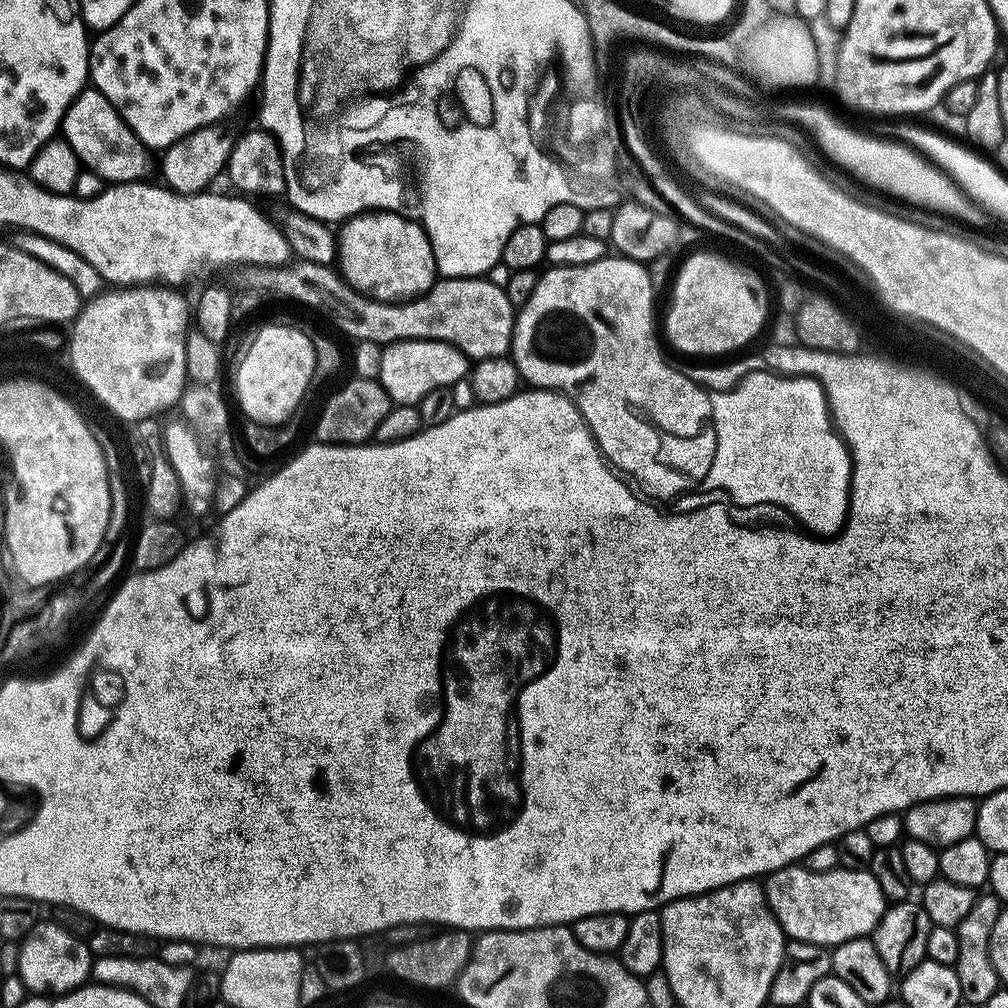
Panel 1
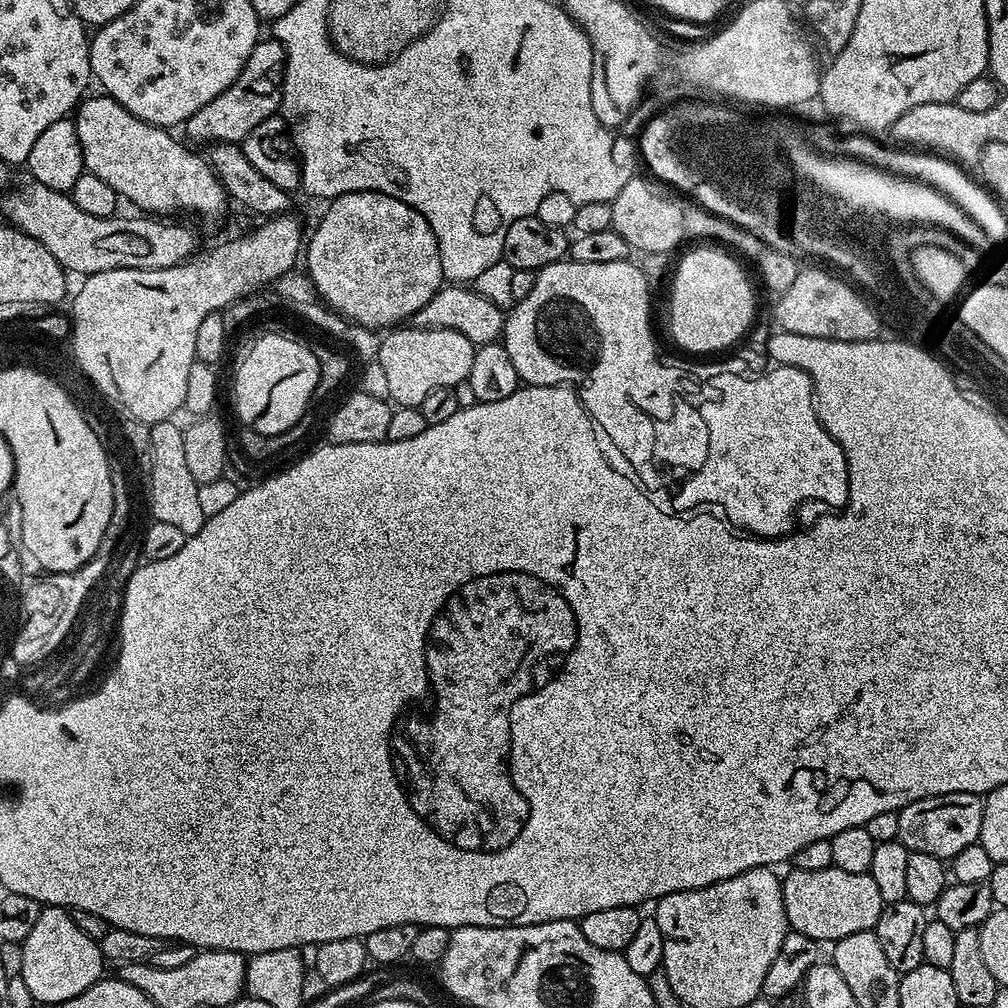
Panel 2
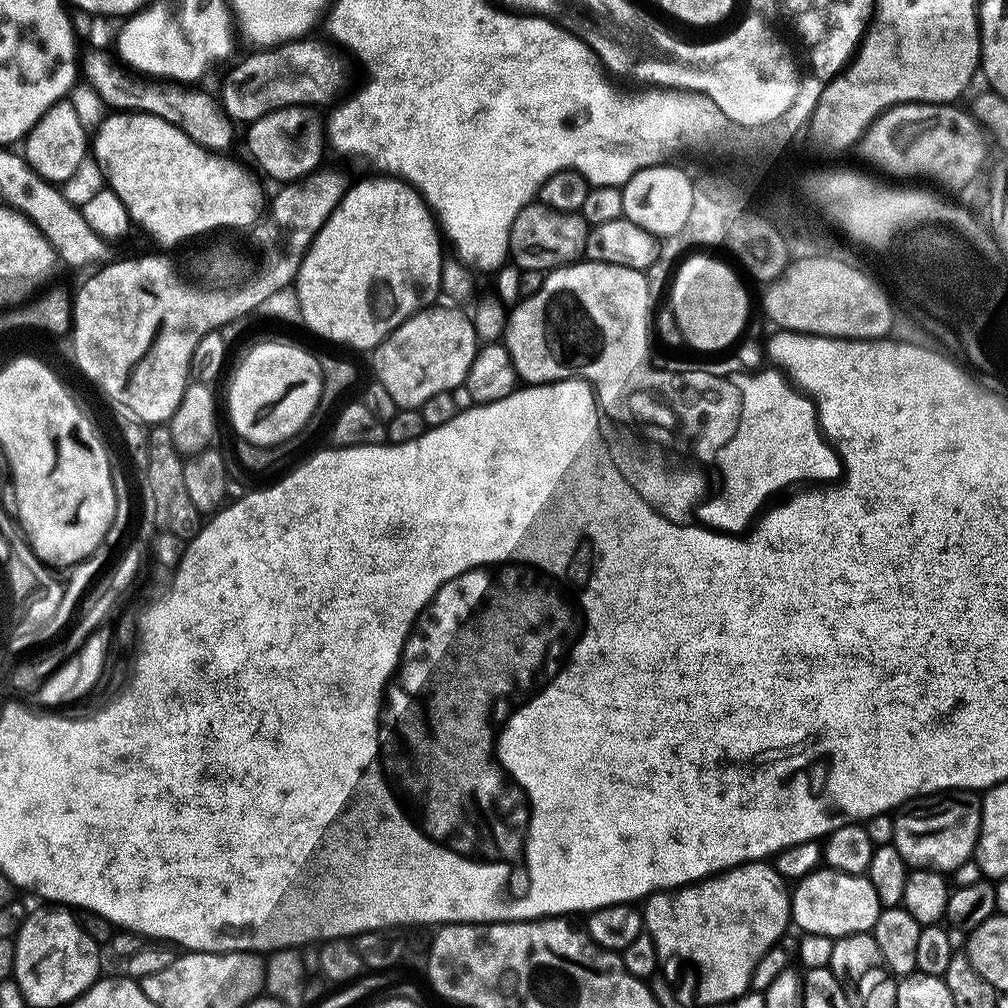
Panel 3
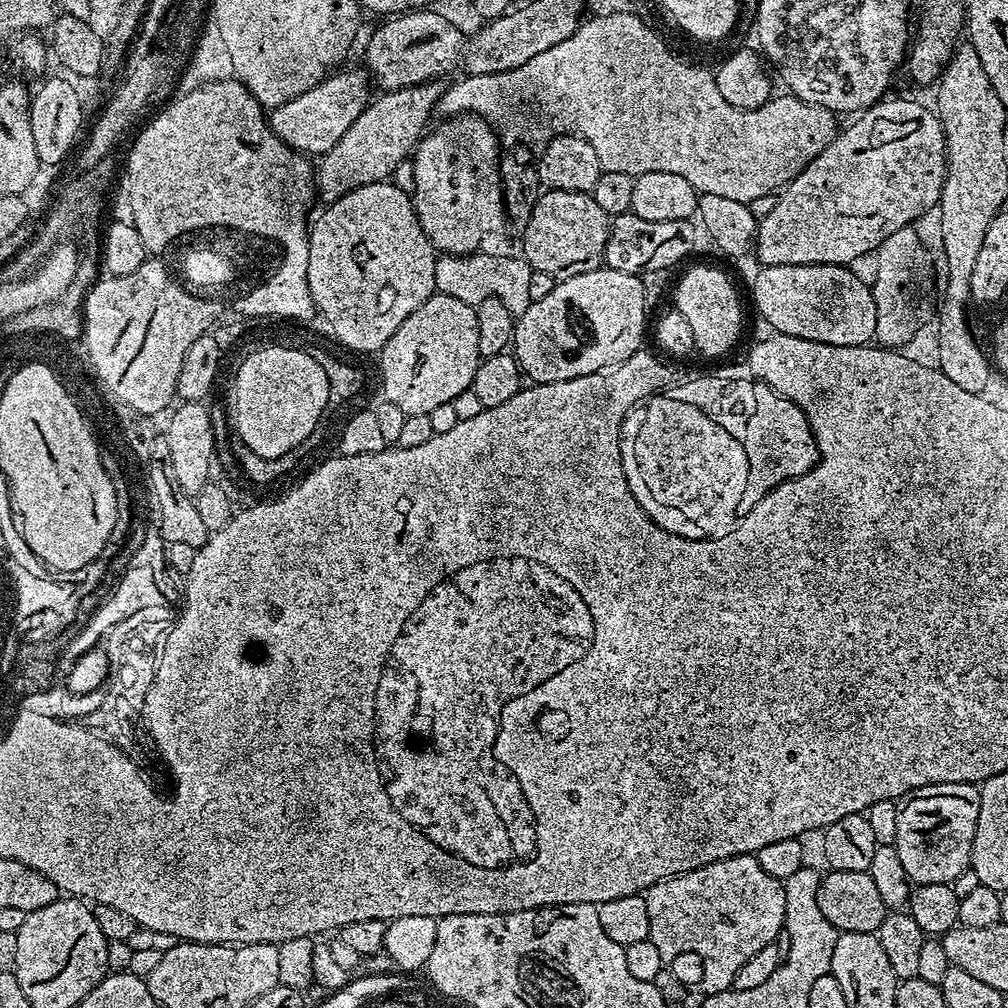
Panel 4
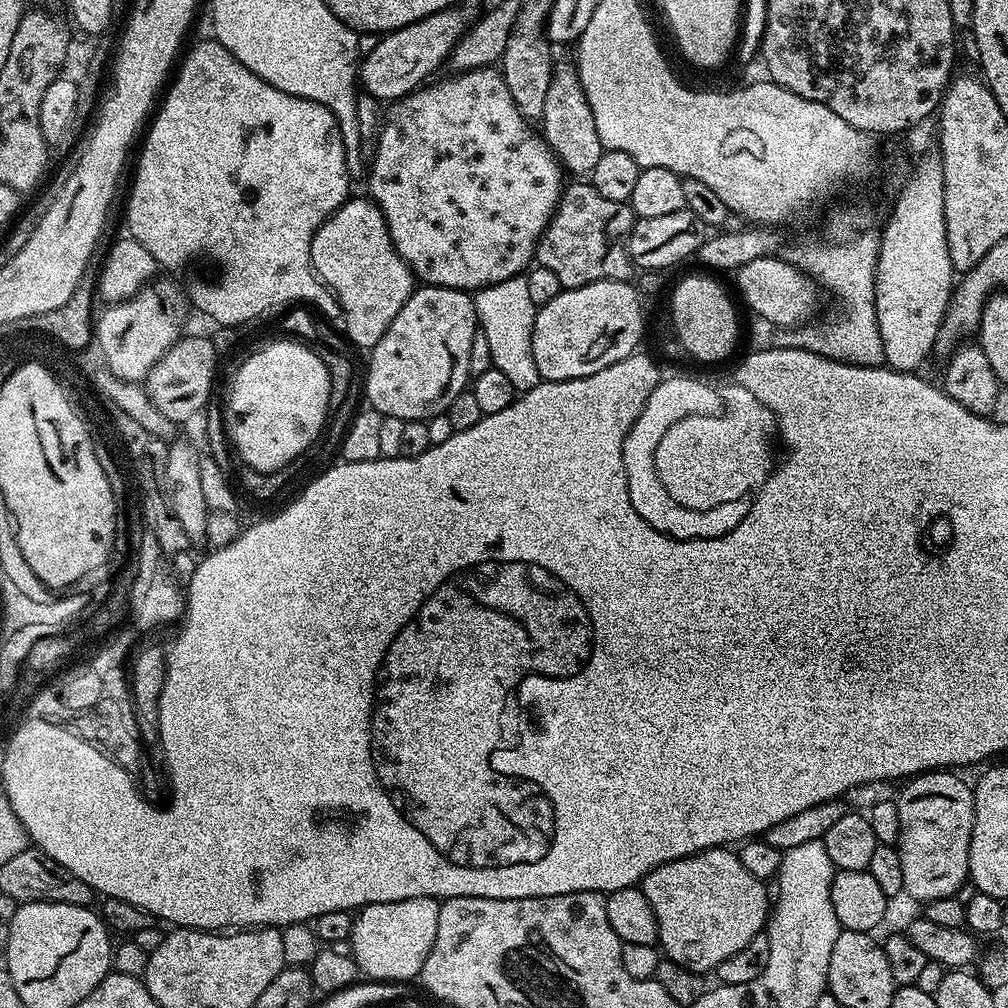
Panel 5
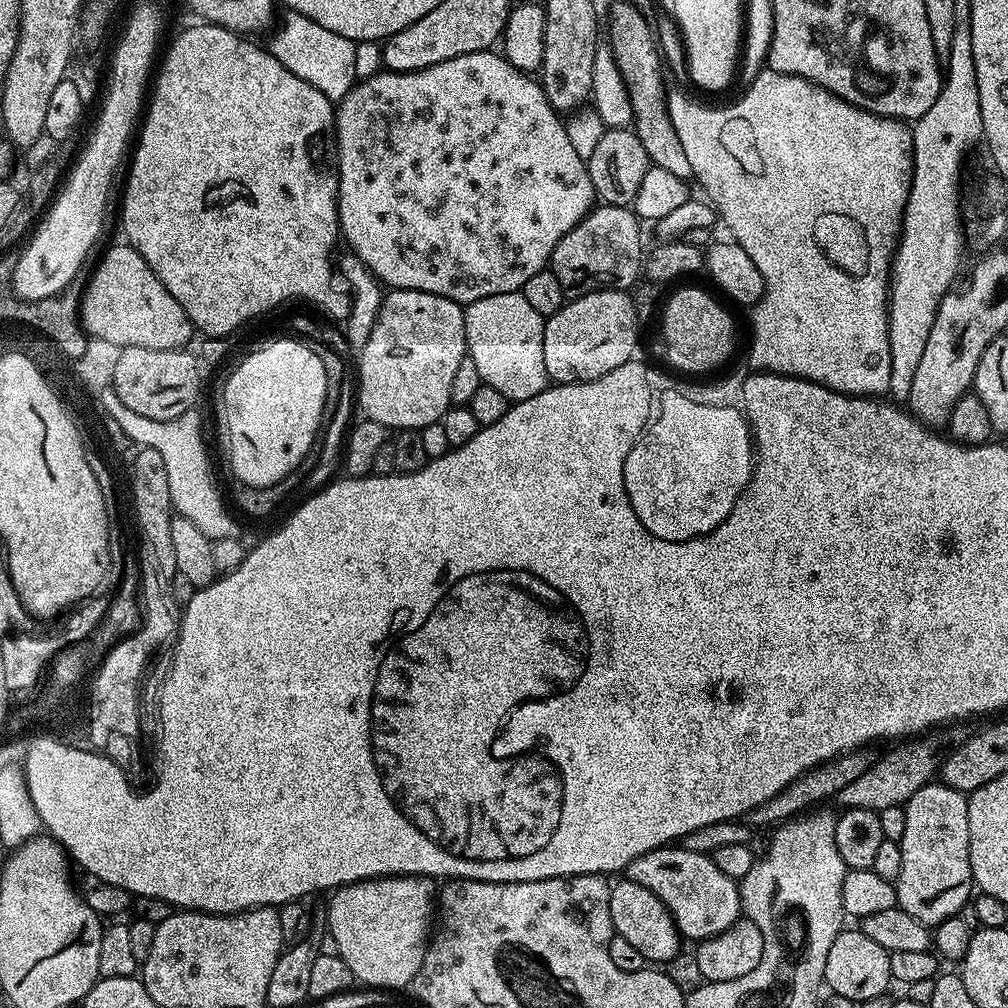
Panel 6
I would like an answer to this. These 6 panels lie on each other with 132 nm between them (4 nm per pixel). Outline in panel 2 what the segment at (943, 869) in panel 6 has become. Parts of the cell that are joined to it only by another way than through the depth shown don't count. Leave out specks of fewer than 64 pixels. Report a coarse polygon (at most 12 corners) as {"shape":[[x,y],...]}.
{"shape":[[975,792],[922,798],[900,809],[909,852],[948,862],[979,841]]}

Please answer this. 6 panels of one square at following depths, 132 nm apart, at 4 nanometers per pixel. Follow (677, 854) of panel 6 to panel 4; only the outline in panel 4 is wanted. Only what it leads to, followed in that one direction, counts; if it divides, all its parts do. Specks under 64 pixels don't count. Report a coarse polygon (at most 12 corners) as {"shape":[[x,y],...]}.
{"shape":[[752,854],[642,895],[665,962],[729,991],[784,932],[784,885]]}

